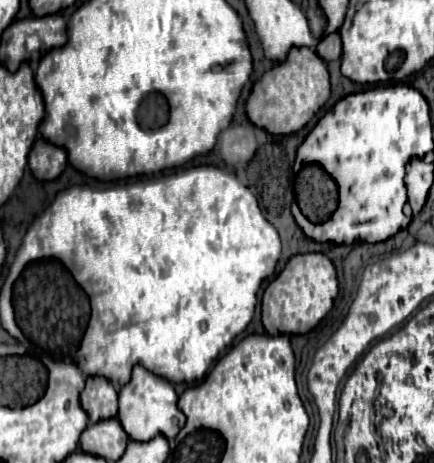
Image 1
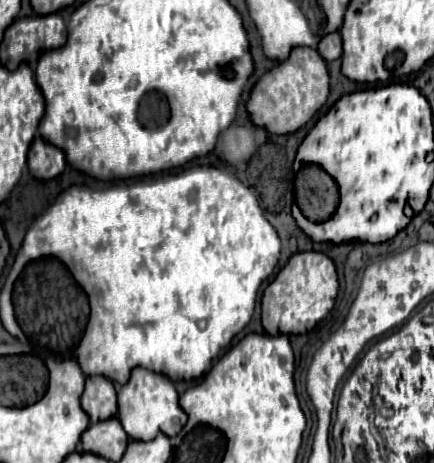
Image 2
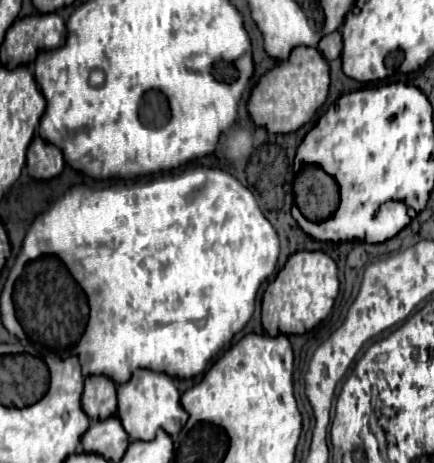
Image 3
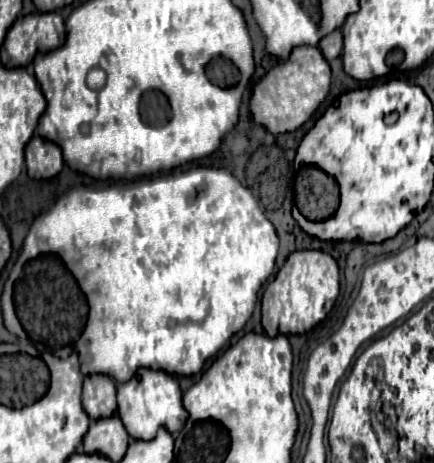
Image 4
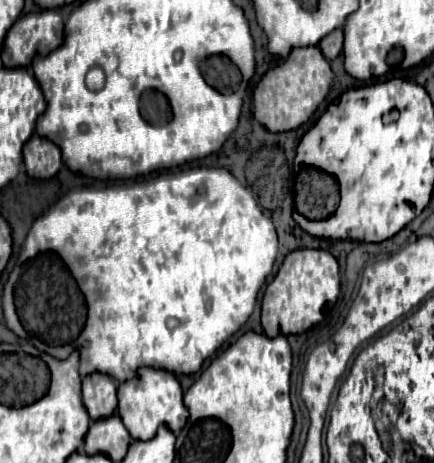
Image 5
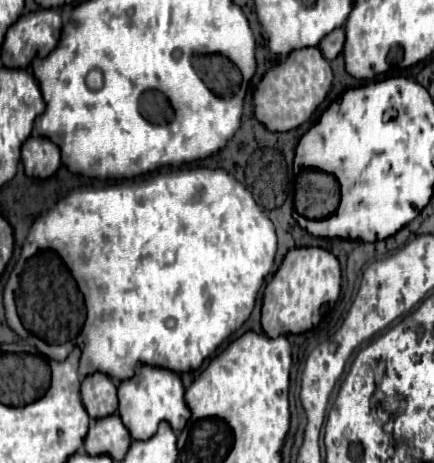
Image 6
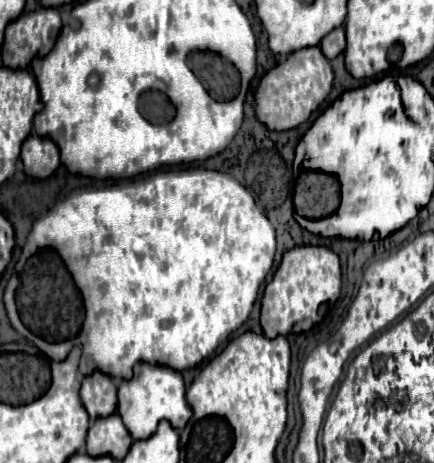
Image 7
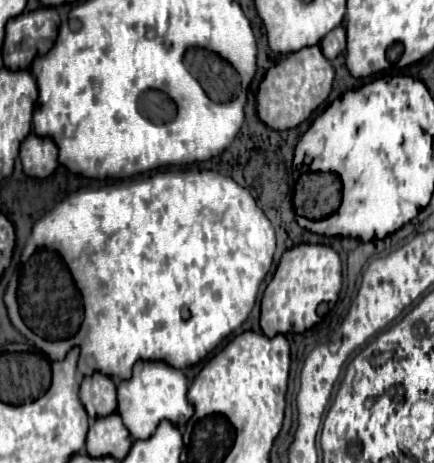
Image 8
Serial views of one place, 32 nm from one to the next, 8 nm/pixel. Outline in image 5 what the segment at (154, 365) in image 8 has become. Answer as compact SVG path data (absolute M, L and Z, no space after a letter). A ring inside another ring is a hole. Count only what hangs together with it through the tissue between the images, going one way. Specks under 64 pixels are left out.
M138 368L132 380L118 386L118 414L134 440L150 440L160 424L166 424L174 434L180 434L188 420L188 410L182 402L182 388L176 374L154 368Z

